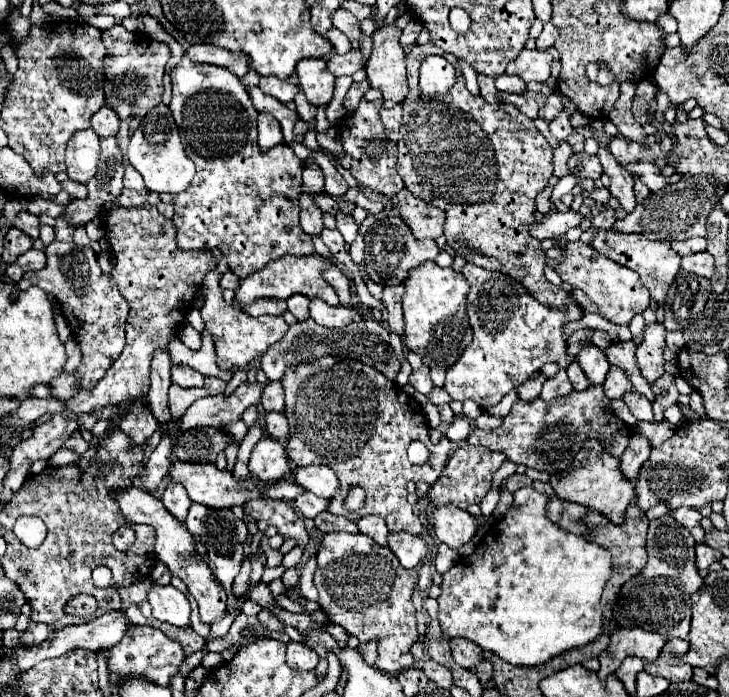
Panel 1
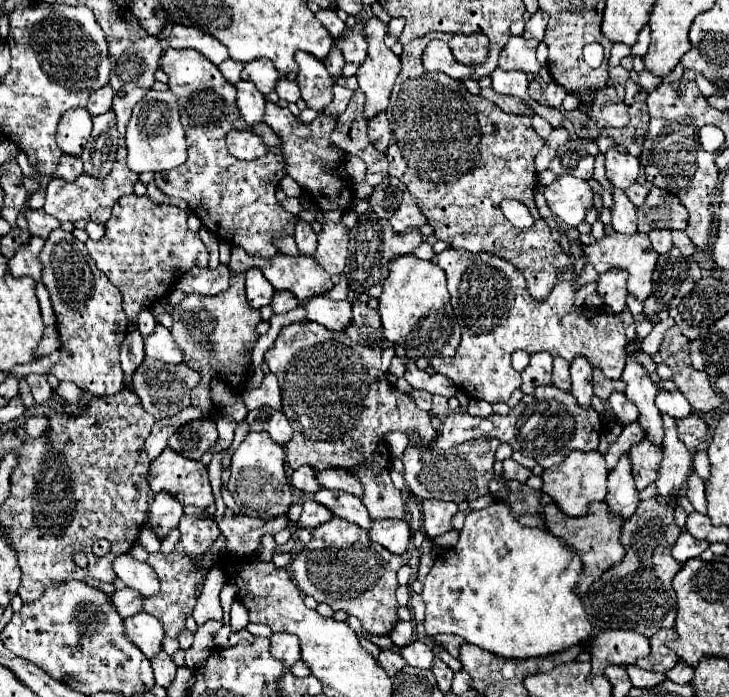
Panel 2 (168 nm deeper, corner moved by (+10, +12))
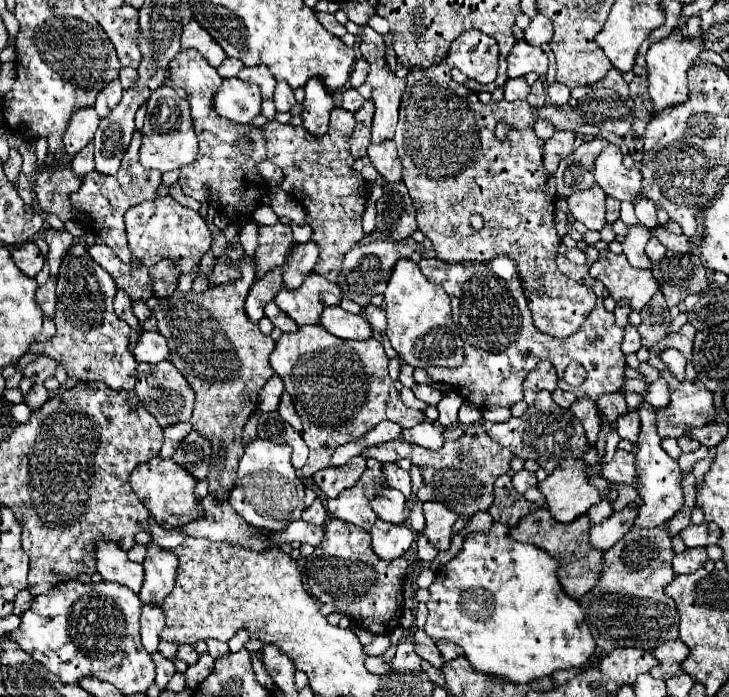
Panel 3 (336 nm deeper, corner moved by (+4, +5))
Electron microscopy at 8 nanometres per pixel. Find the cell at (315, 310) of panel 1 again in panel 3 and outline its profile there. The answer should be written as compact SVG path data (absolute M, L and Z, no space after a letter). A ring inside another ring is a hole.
M338 305L336 307L326 307L326 311L322 313L322 319L320 319L320 325L328 333L332 333L340 339L364 341L364 339L372 337L372 329L370 329L370 325L366 323L364 317L352 315L348 311L340 309Z

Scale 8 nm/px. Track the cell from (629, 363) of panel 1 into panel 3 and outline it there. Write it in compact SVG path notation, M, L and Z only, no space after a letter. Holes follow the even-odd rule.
M498 255L492 261L464 261L464 263L444 263L440 259L422 259L420 269L432 281L444 287L444 291L452 299L452 319L460 331L464 341L464 365L458 369L444 369L432 367L428 375L434 381L444 381L470 403L480 409L498 405L498 407L512 407L514 403L522 401L522 381L526 375L536 367L538 361L548 359L554 363L558 371L558 385L564 391L576 393L576 397L590 397L598 399L602 393L620 391L624 385L624 353L620 349L624 329L616 325L614 313L608 313L602 305L604 287L596 279L590 277L588 265L576 265L568 261L568 257L558 255L558 269L564 271L570 279L594 289L598 301L592 311L592 325L580 327L578 333L572 333L564 339L550 337L538 331L532 323L532 315L528 309L528 301L524 297L522 279L518 275L516 263L506 257ZM608 321L608 323L604 323ZM576 361L586 369L586 379L582 389L572 387L564 381L566 367Z

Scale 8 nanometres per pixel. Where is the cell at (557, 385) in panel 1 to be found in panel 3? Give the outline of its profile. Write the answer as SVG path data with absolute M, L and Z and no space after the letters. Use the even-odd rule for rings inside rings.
M550 361L538 363L528 373L528 377L524 381L524 401L534 403L538 391L542 391L542 389L548 389L548 391L556 389L556 371L554 371L554 365Z

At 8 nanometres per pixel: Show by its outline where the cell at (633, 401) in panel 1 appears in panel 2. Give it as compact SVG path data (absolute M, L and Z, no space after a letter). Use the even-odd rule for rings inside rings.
M622 392L612 394L612 396L608 398L608 404L610 404L610 408L612 408L612 414L616 416L616 420L618 420L622 426L628 426L628 424L632 424L632 422L638 420L636 406L634 406Z

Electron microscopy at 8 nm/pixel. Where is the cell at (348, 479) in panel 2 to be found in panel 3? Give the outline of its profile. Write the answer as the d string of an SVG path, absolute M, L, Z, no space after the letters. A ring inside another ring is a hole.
M380 487L380 491L370 501L370 507L378 515L378 519L402 525L406 521L406 499L404 495L394 487Z

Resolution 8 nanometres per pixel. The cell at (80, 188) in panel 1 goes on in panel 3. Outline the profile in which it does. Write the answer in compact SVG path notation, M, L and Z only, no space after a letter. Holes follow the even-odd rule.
M88 143L80 153L76 153L70 161L70 167L76 175L86 175L94 169L94 159L92 159L92 153L94 153L94 145Z

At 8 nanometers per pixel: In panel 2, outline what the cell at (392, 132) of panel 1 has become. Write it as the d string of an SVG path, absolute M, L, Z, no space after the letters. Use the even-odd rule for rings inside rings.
M380 114L376 120L368 122L368 138L370 138L370 142L372 142L380 152L386 154L388 144L390 144L390 138L392 138L392 132L390 132L386 114Z

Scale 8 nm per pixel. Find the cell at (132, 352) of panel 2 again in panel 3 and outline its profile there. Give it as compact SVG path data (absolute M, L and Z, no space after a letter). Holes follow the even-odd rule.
M118 289L118 293L116 293L116 297L114 297L114 311L116 311L116 315L120 315L136 333L142 333L142 331L144 331L142 325L140 325L140 321L138 321L138 317L136 317L134 311L132 311L132 299L126 297L126 293L120 291L120 289Z

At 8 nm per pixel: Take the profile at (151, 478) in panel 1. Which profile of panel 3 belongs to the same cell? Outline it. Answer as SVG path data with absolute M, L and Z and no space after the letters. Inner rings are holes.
M176 423L176 425L164 427L164 445L160 449L160 457L162 459L172 457L176 447L178 447L178 443L182 441L182 437L186 437L190 431L192 431L190 423Z

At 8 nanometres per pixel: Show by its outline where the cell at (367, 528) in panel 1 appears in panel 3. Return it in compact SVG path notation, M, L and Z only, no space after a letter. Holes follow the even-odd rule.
M368 459L368 467L362 479L352 489L342 491L336 499L328 499L328 513L336 519L370 531L370 527L376 523L376 513L370 509L368 501L382 483L386 485L386 481L382 479L382 463L376 459Z

